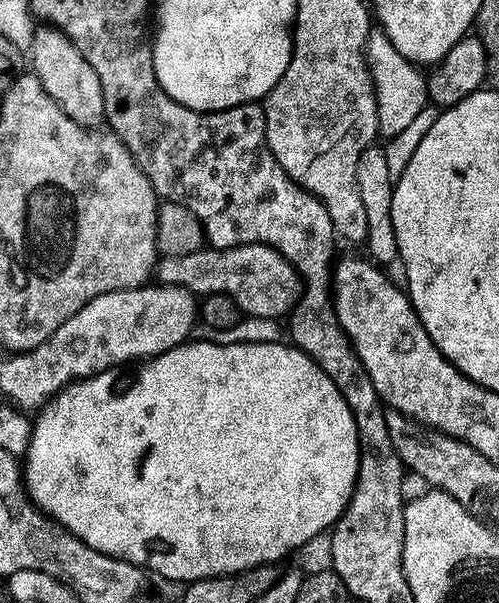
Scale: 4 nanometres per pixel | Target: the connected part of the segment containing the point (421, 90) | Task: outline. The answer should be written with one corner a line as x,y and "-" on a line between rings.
381,29
372,30
367,36
365,54
377,97
379,135
390,137
407,128
408,124
415,120
417,113
429,103
427,81
424,72
419,72
422,70
416,64
401,57
401,53
397,53
397,45
393,45
393,41
389,41
389,37

